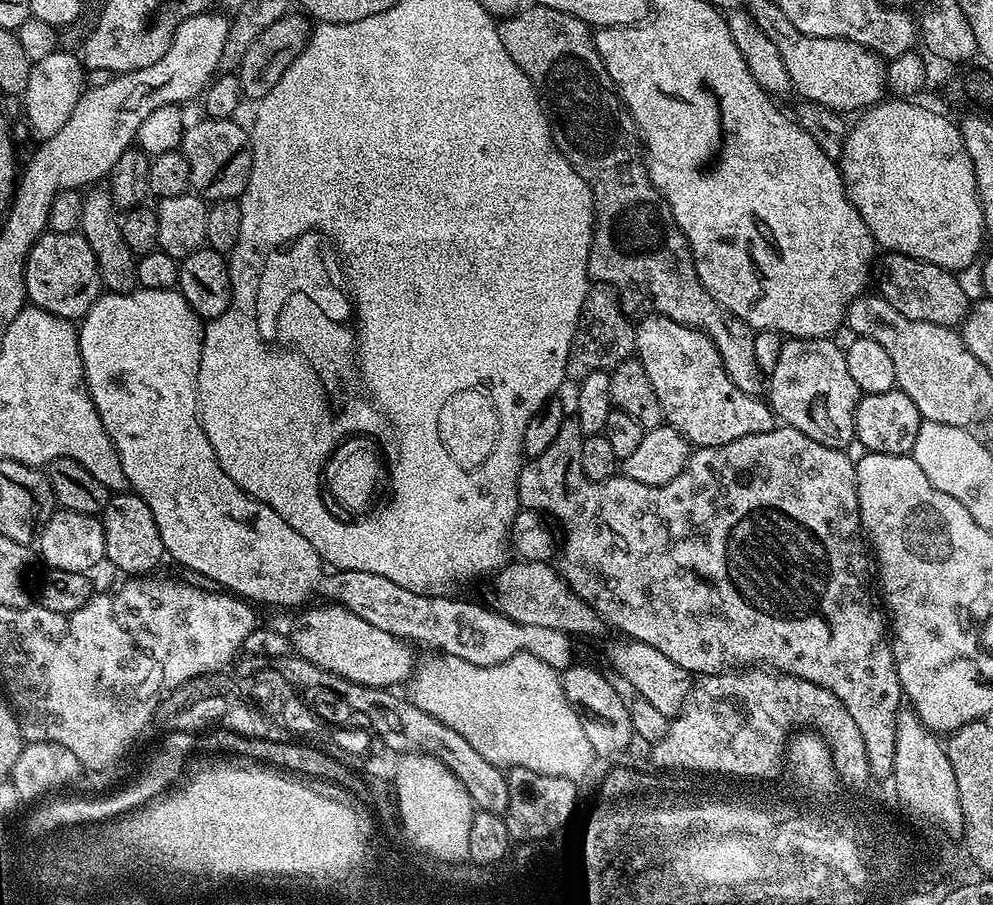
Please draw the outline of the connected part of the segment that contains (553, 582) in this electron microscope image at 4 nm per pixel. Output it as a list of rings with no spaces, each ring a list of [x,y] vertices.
[[[540,558],[534,560],[517,559],[516,564],[505,563],[493,575],[497,575],[492,580],[493,602],[491,601],[491,603],[494,605],[495,611],[501,612],[503,616],[510,618],[514,622],[522,622],[522,626],[546,626],[550,630],[566,632],[573,638],[596,636],[600,631],[605,631],[604,619],[586,601],[578,598],[578,594],[572,592],[572,587],[564,581],[564,577],[560,575],[553,565],[551,568],[550,565],[543,564],[542,560]]]

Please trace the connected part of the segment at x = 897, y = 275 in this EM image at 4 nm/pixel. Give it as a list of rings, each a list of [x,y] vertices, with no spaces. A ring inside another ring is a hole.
[[[885,251],[883,255],[878,260],[878,272],[880,268],[884,282],[878,290],[886,302],[890,302],[890,306],[906,318],[917,319],[918,322],[936,323],[953,329],[963,325],[964,318],[968,315],[970,299],[953,273],[947,268],[915,260],[901,252]]]

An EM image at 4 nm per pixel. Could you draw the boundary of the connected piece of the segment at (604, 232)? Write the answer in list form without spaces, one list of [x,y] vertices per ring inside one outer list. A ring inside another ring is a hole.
[[[536,2],[533,8],[521,7],[515,16],[501,19],[496,29],[498,38],[502,38],[502,46],[506,46],[506,54],[510,54],[526,78],[530,78],[549,117],[554,121],[554,139],[558,150],[592,187],[592,197],[596,203],[596,229],[588,259],[589,277],[616,289],[620,306],[629,318],[655,314],[704,332],[718,350],[730,382],[734,382],[734,386],[746,394],[760,396],[766,388],[766,376],[754,362],[754,329],[732,312],[727,312],[702,286],[696,273],[696,264],[692,261],[692,252],[688,249],[688,239],[674,222],[668,203],[661,198],[659,190],[648,177],[648,166],[642,155],[642,141],[636,124],[624,107],[624,101],[620,99],[598,54],[593,29],[577,16],[547,8],[543,2]]]

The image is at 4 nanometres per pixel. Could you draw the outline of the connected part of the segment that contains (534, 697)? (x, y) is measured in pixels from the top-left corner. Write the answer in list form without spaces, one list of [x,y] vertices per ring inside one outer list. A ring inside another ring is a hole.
[[[443,654],[437,655],[435,658],[437,660],[433,664],[425,666],[424,672],[417,671],[415,673],[416,697],[414,697],[414,703],[423,712],[431,713],[435,719],[441,720],[446,726],[456,728],[458,734],[462,734],[466,738],[466,742],[470,742],[474,746],[474,750],[478,750],[482,754],[482,758],[491,760],[501,766],[535,768],[538,774],[546,774],[547,776],[581,778],[580,776],[586,775],[591,770],[594,753],[590,746],[590,741],[582,734],[582,722],[576,719],[575,710],[566,702],[566,694],[560,689],[560,676],[550,666],[546,666],[538,658],[523,654],[510,658],[504,664],[490,666],[489,668],[474,666],[473,664],[463,664],[458,658]]]

